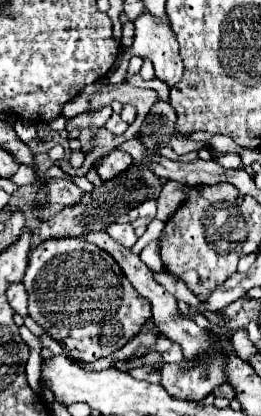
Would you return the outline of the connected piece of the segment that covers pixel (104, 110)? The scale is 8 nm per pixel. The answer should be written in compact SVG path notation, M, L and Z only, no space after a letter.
M102 106L100 110L86 110L86 112L70 118L66 124L66 130L82 132L86 128L102 128L110 116L112 116L112 106Z

